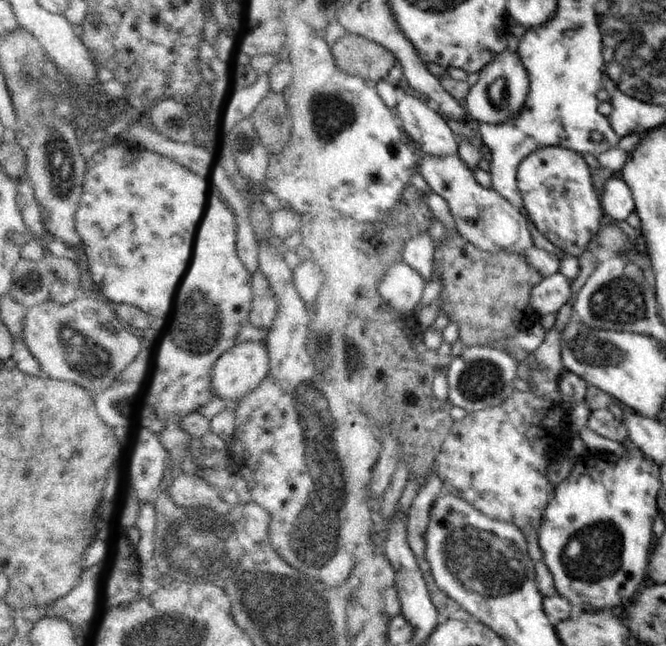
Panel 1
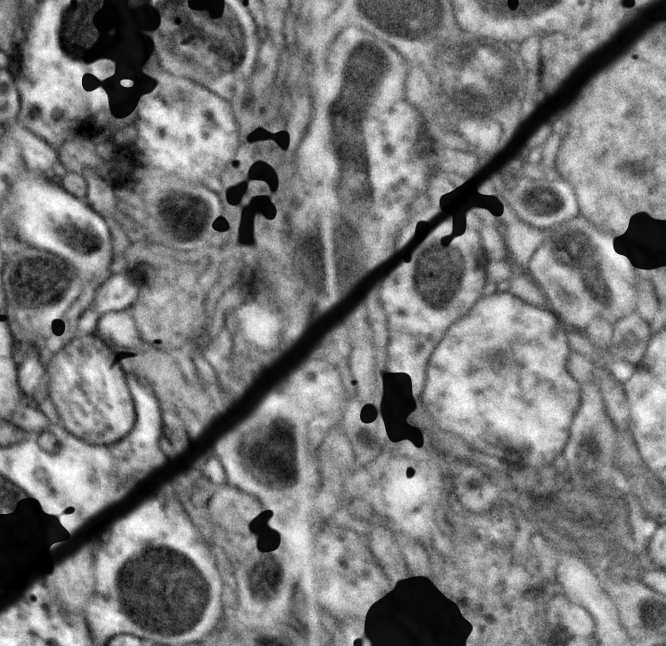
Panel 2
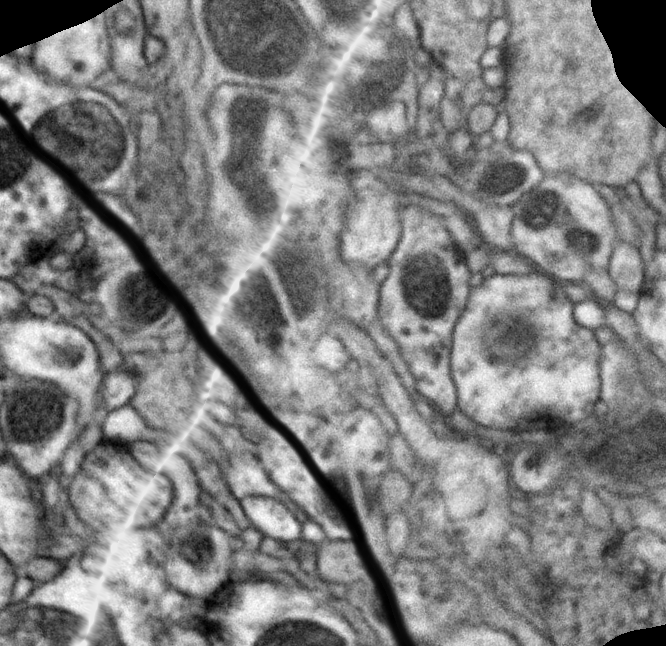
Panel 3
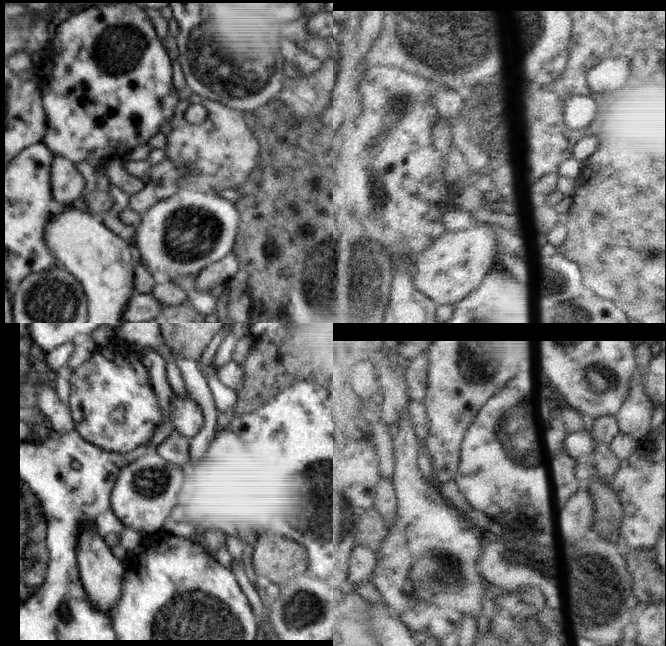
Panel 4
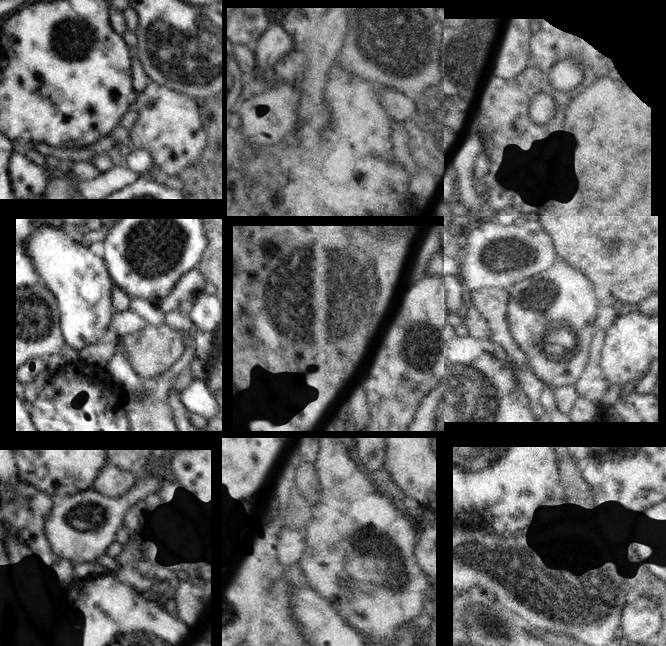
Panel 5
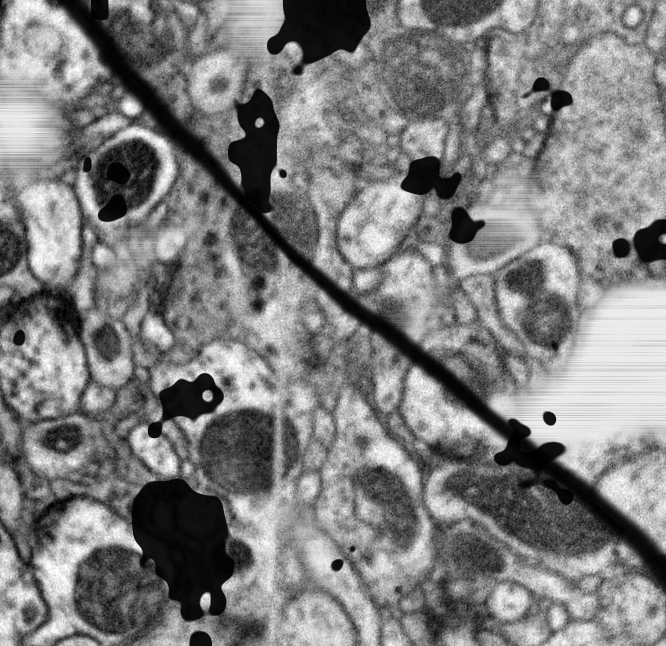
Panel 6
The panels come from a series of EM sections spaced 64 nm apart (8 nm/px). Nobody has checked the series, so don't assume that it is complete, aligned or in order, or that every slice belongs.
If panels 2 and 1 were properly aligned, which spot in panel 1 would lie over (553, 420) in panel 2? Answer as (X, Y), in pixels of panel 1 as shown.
(97, 195)

